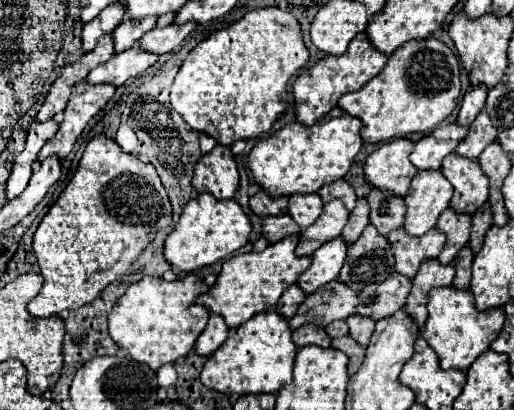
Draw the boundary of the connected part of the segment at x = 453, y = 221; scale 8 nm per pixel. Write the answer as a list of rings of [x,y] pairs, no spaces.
[[[446,208],[440,214],[436,228],[446,236],[446,244],[444,244],[444,248],[442,248],[440,256],[438,256],[438,260],[446,266],[468,244],[468,238],[470,238],[470,216],[468,214],[456,214],[452,208]]]

